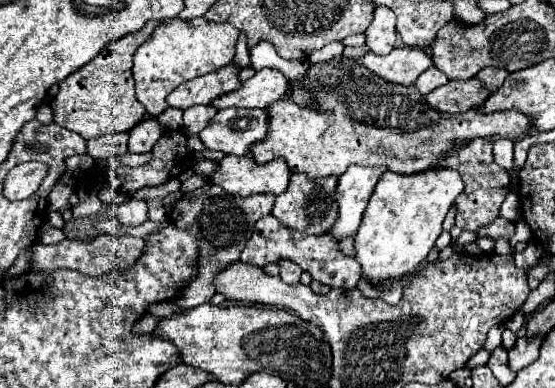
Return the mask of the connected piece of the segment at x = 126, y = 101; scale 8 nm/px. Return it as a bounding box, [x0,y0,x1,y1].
[50,20,160,140]

